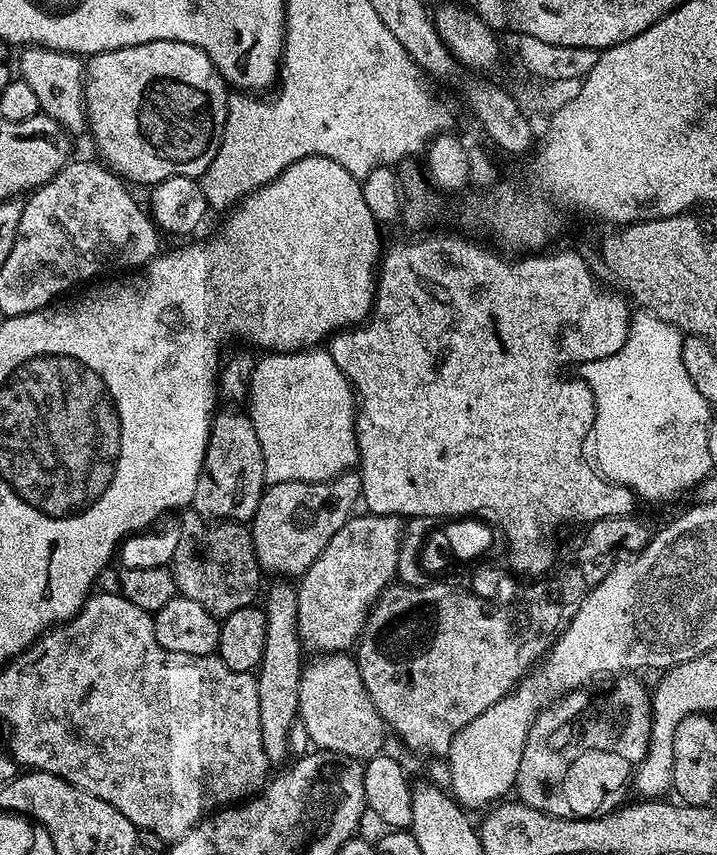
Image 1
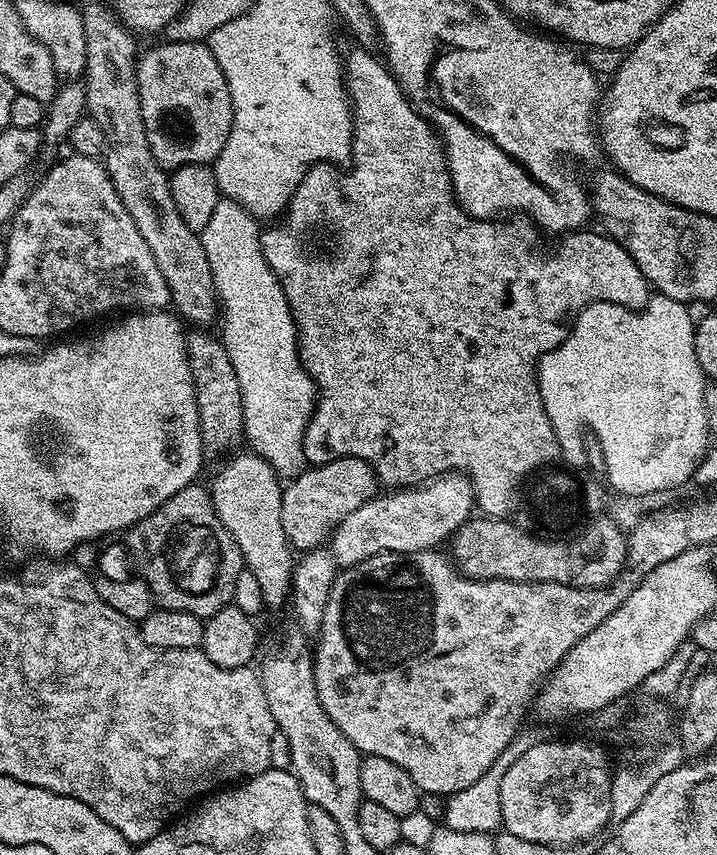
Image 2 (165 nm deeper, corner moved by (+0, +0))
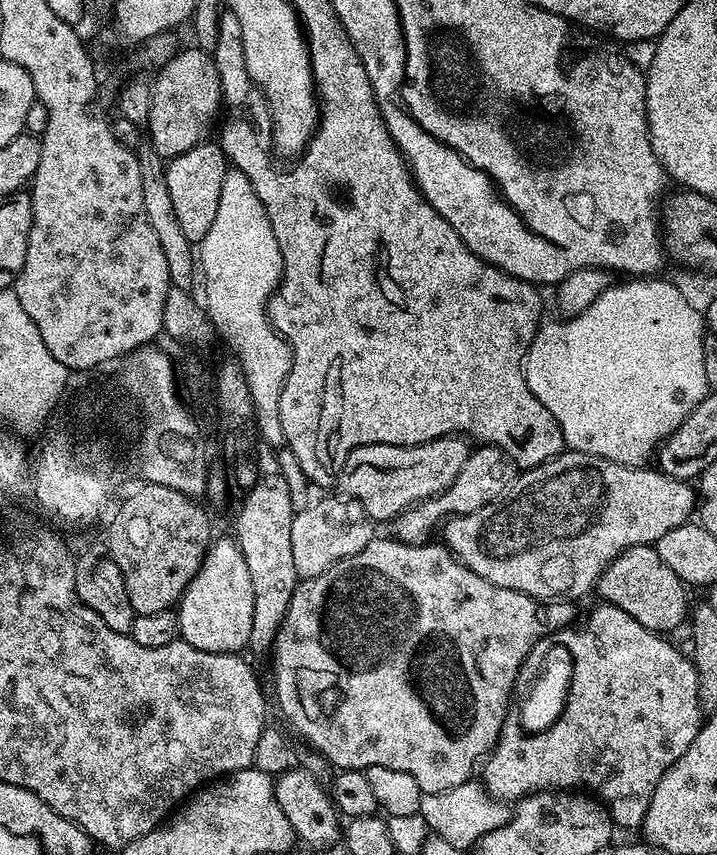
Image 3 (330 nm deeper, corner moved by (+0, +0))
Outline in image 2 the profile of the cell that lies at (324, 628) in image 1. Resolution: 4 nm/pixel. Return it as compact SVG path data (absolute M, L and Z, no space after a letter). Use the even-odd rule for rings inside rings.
M463 474L437 476L415 488L377 494L354 514L346 514L330 537L330 553L337 565L357 564L380 552L419 552L436 550L473 515L476 495Z

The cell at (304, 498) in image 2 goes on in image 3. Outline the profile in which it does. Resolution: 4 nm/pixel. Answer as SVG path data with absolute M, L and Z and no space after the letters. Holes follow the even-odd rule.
M454 435L414 446L393 444L358 446L353 448L344 465L340 467L339 491L345 497L360 503L373 522L395 521L407 508L445 492L452 485L468 457L470 444L467 443L469 444L467 439Z

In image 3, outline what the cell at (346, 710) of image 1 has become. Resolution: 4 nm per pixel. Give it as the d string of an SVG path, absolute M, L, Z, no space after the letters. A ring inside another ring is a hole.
M328 496L325 500L313 499L308 507L295 513L290 542L293 543L294 568L299 579L308 579L322 574L331 564L347 560L374 539L374 522L356 500Z

